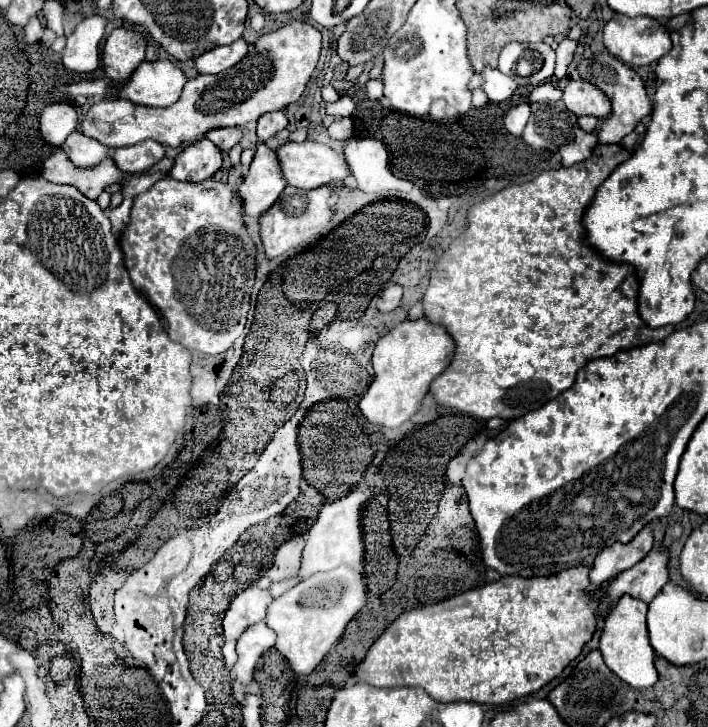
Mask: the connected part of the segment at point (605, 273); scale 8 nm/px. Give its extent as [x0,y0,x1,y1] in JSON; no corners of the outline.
[422,145,648,419]

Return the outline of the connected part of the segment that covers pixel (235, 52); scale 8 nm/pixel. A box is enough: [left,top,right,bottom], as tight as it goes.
[194,39,248,73]

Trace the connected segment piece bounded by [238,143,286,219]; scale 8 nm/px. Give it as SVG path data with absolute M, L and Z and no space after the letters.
M260 143L254 161L248 169L248 175L244 177L244 183L238 189L238 195L244 203L244 213L248 217L260 219L264 211L268 211L276 203L284 187L286 181L276 163L274 149Z

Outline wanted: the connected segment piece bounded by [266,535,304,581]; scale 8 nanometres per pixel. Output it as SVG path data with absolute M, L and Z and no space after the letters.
M302 535L286 541L286 543L278 549L276 559L274 559L274 565L266 571L266 575L268 575L272 581L282 581L282 579L296 577L296 575L298 575L298 569L300 569L302 549L304 549L304 537L302 537Z

